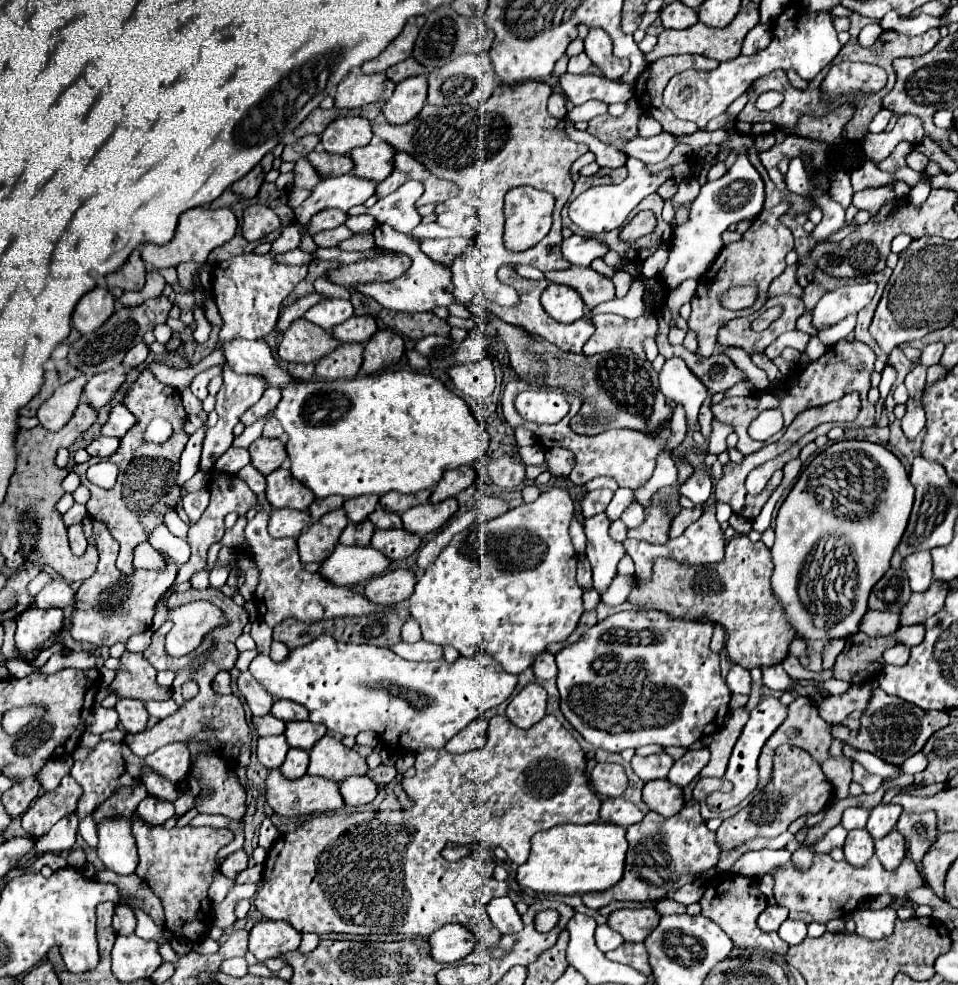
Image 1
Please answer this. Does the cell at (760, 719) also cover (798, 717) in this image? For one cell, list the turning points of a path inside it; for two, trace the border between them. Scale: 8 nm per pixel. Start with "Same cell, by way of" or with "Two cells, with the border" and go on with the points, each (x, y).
Two cells, with the border (756, 792), (758, 784), (758, 759), (761, 750), (771, 735), (776, 732), (776, 729), (787, 719), (788, 706)

